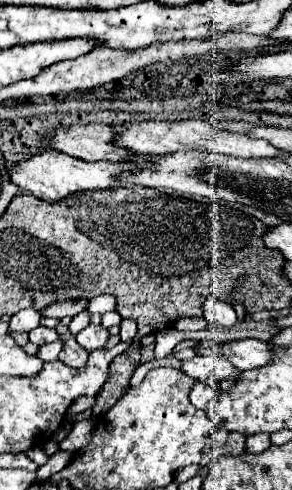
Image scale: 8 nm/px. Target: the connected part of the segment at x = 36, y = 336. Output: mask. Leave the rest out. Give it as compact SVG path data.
M39 327L35 329L31 335L29 335L31 343L35 345L45 345L45 343L53 343L59 339L59 333L55 329L49 329L49 327Z

